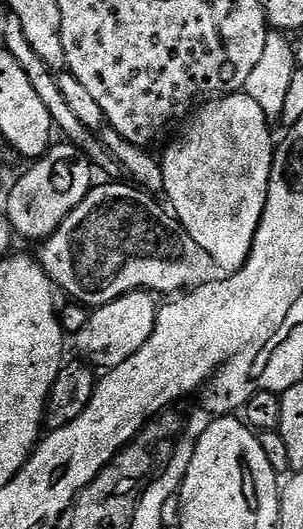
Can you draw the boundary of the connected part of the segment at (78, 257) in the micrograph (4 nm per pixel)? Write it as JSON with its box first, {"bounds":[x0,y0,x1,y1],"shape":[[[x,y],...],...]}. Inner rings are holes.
{"bounds":[39,182,199,306],"shape":[[[129,182],[105,183],[109,184],[98,183],[90,188],[83,202],[79,202],[79,206],[75,206],[75,210],[71,210],[71,214],[67,214],[67,218],[63,218],[60,226],[40,245],[39,263],[41,269],[49,275],[49,281],[60,291],[62,288],[71,299],[88,306],[109,304],[128,292],[142,290],[154,294],[180,293],[186,287],[184,284],[193,276],[193,263],[199,257],[197,244],[172,211],[164,207],[161,209],[149,192]]]}

